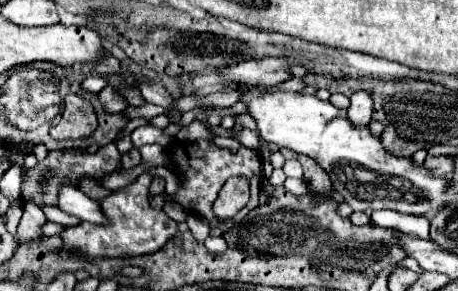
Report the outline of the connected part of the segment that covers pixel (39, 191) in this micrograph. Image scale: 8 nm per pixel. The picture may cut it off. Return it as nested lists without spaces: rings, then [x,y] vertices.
[[[109,143],[101,147],[97,153],[61,153],[61,151],[49,151],[47,159],[43,163],[37,163],[35,169],[27,169],[27,181],[23,183],[23,197],[33,199],[37,205],[55,205],[55,191],[59,183],[63,181],[63,175],[69,175],[73,183],[77,183],[77,177],[89,175],[89,177],[103,177],[105,173],[111,173],[119,167],[119,151],[115,143]]]

